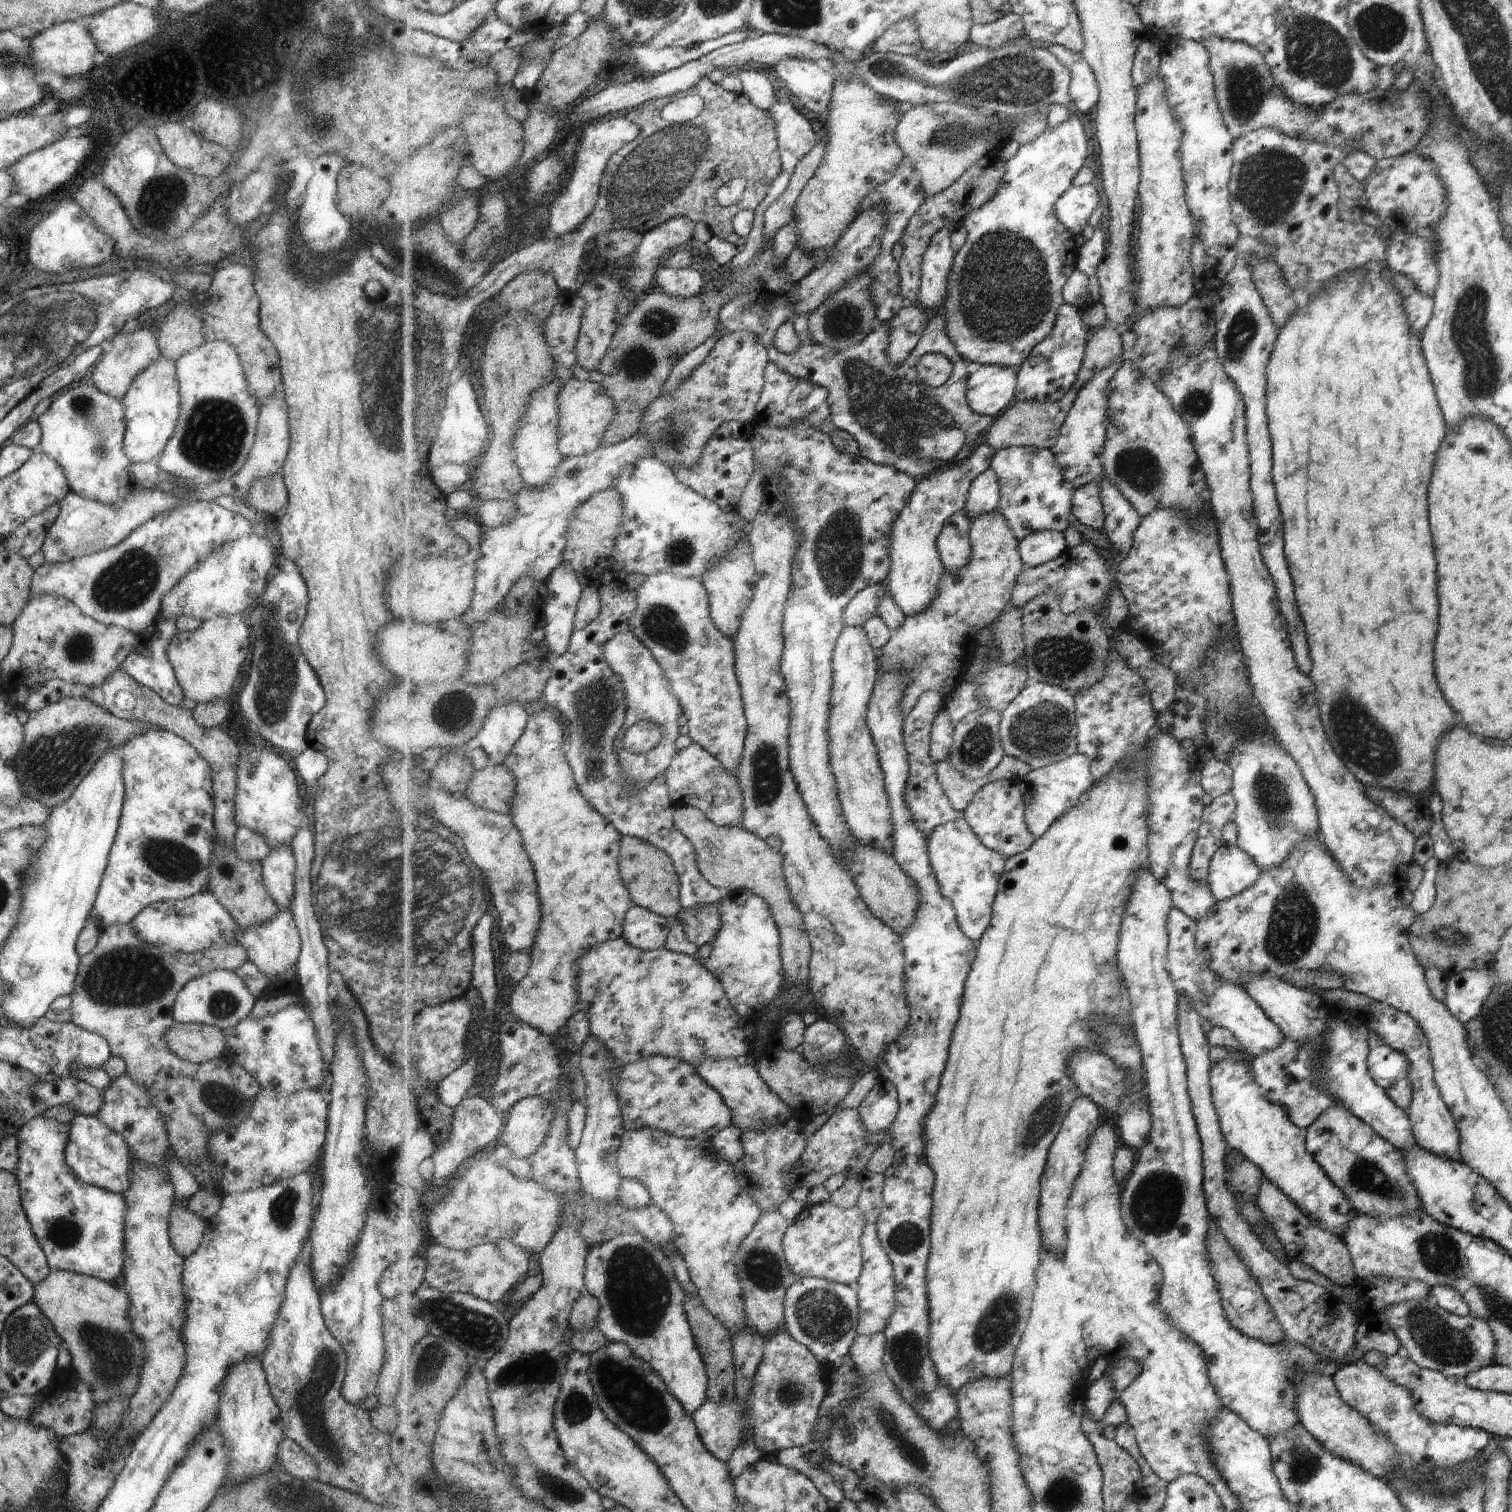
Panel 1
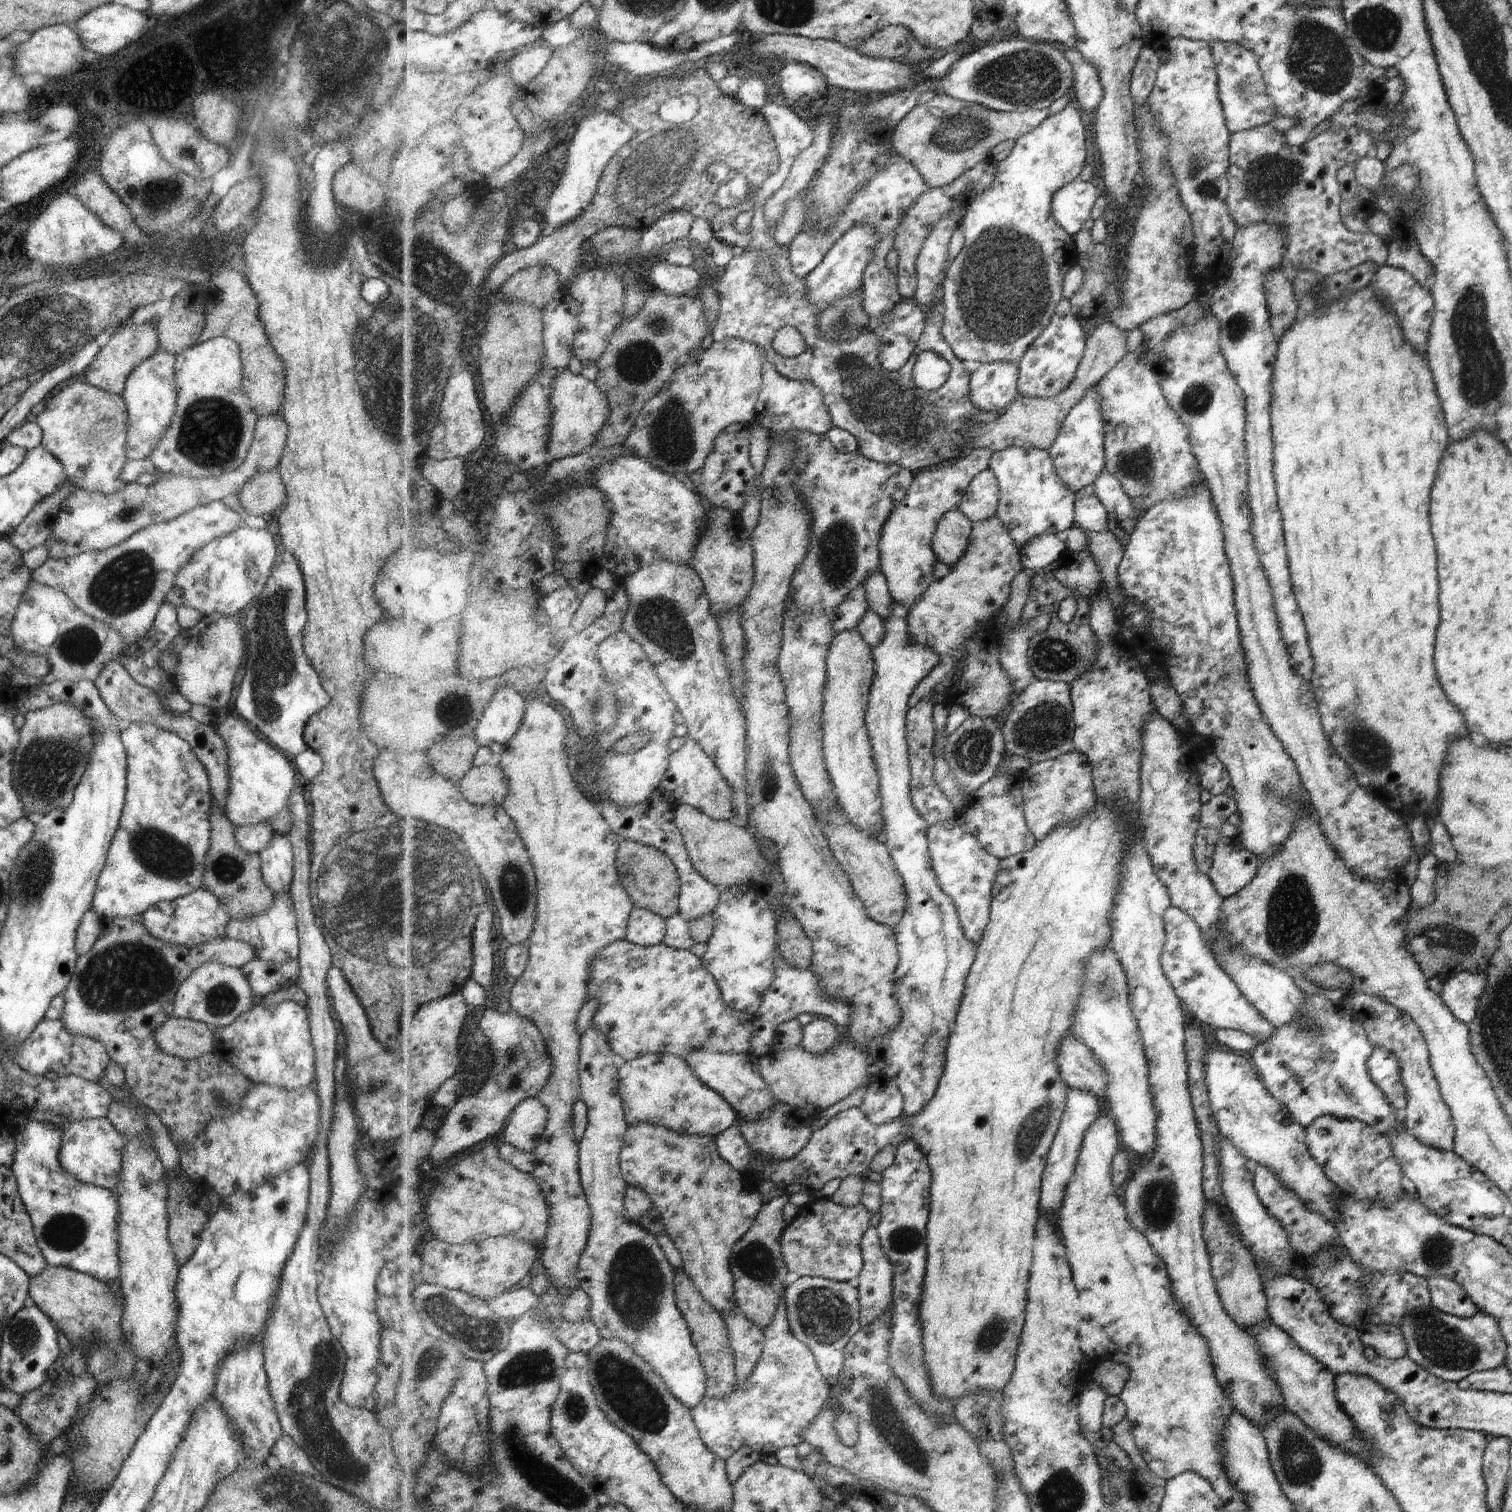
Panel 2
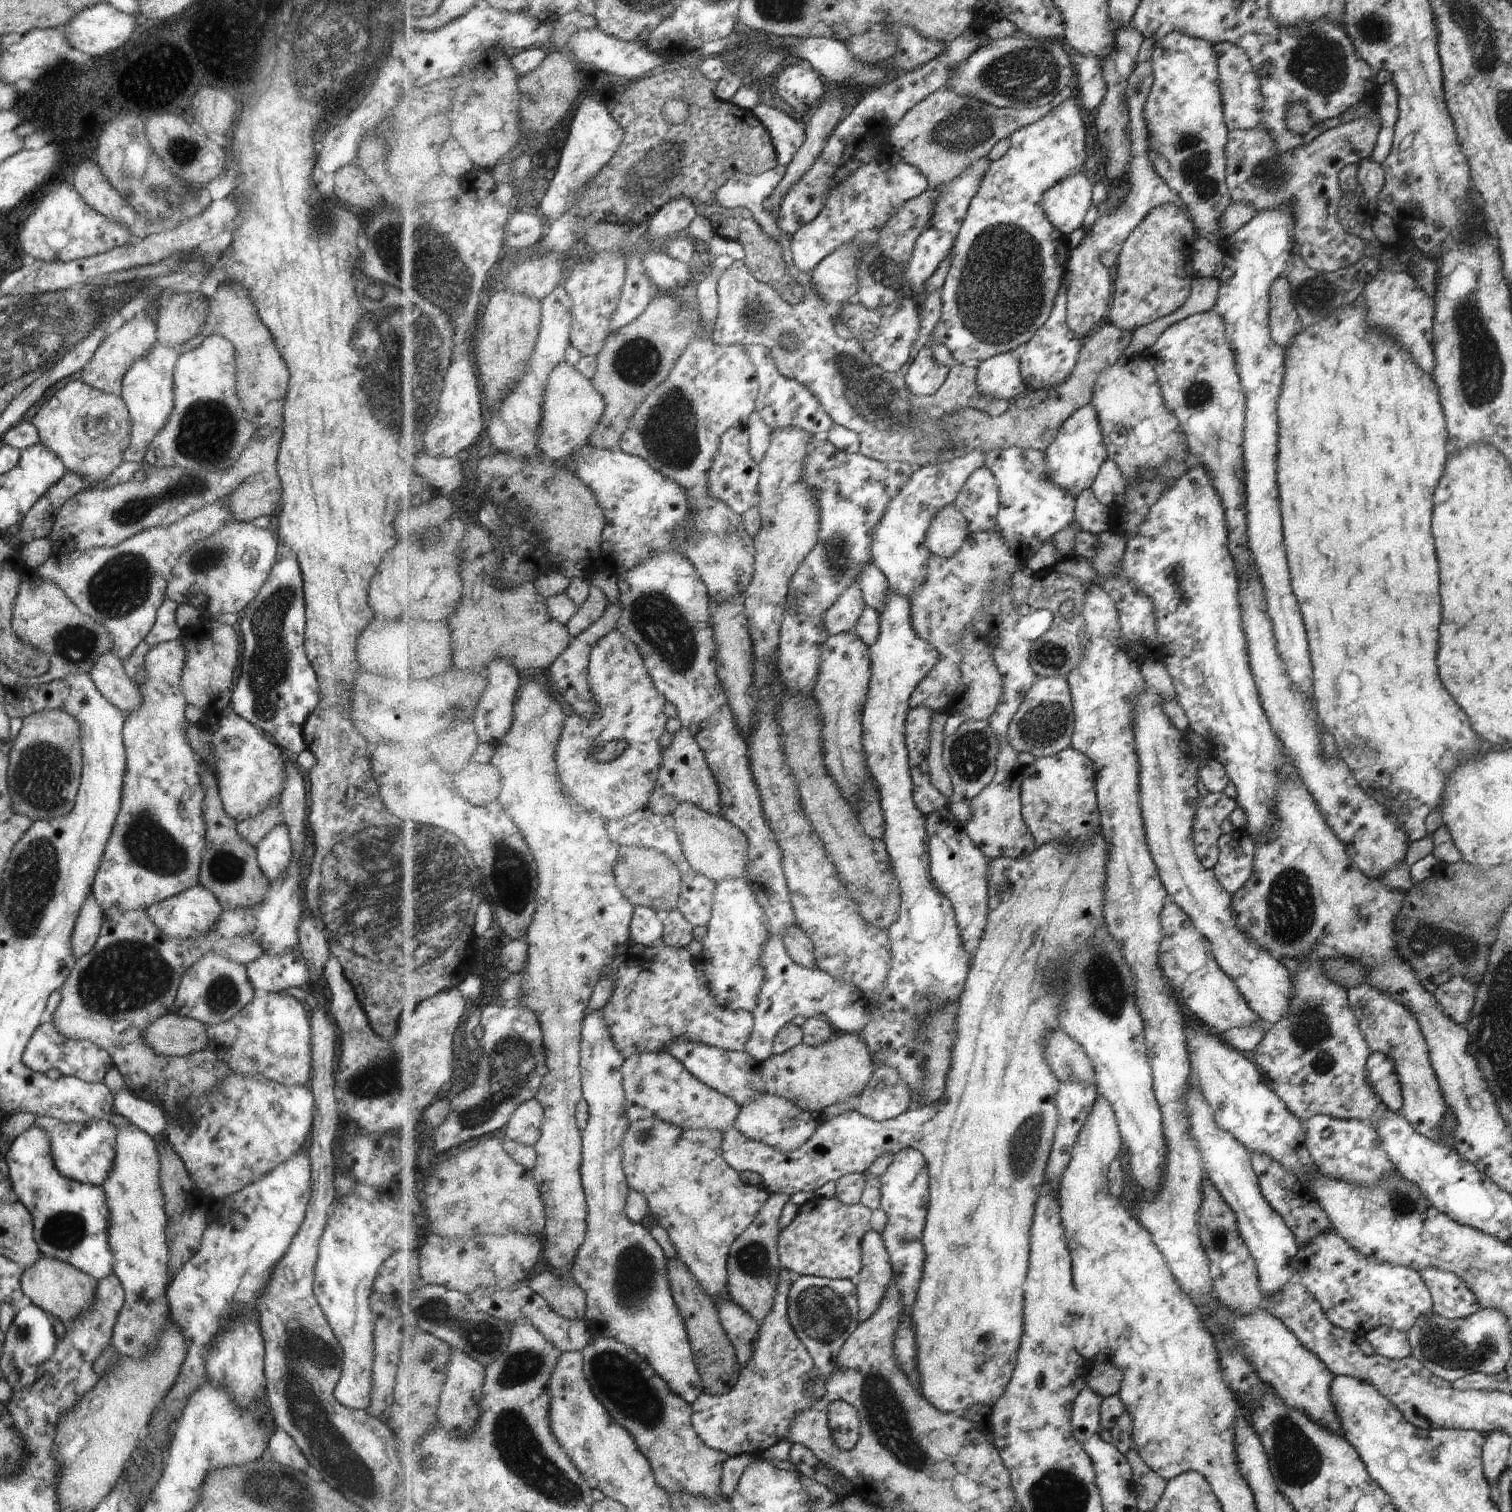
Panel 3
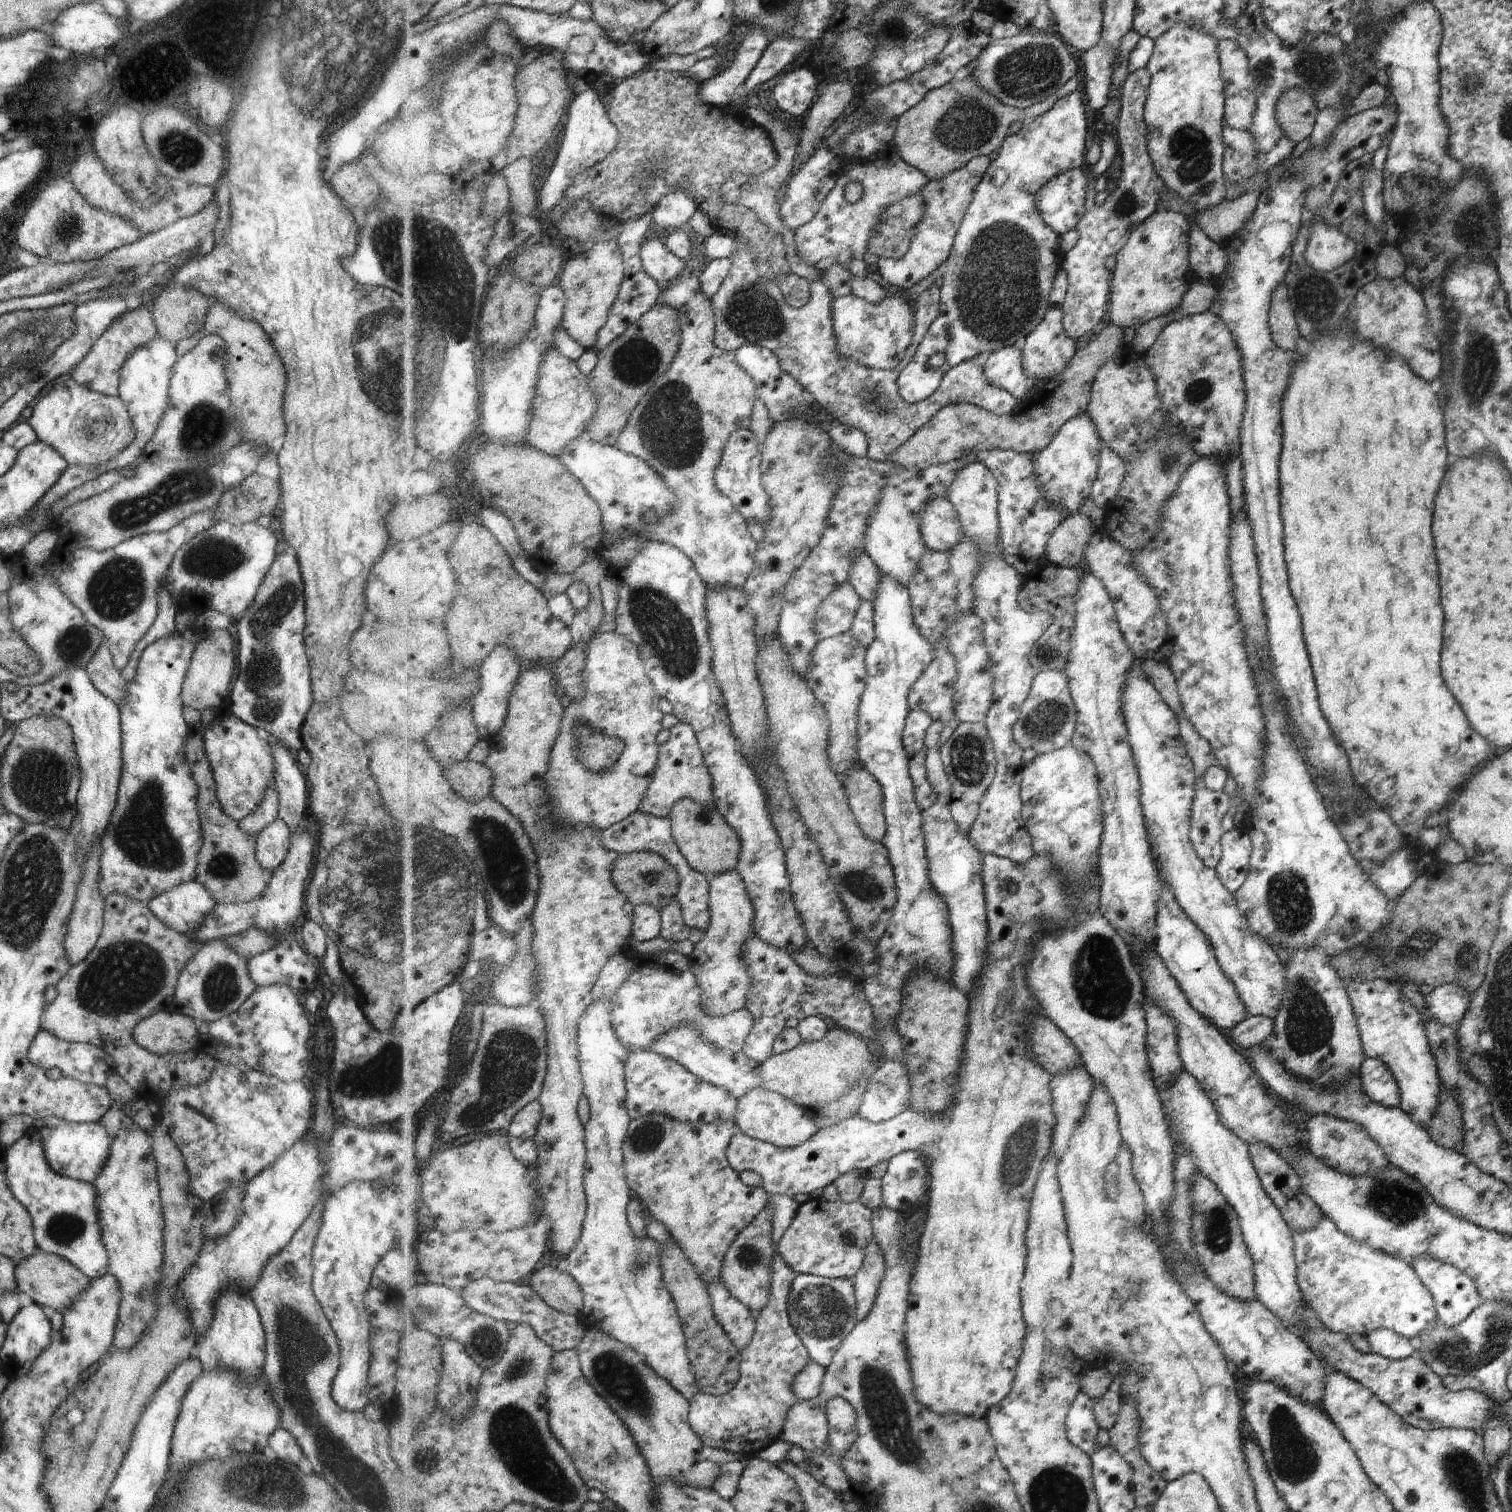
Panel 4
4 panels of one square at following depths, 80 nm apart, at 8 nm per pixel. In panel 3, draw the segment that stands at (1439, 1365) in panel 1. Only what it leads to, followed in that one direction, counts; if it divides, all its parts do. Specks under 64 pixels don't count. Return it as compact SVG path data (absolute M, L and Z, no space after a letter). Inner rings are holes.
M1480 1308L1462 1319L1446 1319L1431 1313L1417 1318L1405 1334L1408 1335L1410 1355L1433 1376L1449 1383L1471 1373L1499 1375L1511 1354L1510 1332L1502 1313Z

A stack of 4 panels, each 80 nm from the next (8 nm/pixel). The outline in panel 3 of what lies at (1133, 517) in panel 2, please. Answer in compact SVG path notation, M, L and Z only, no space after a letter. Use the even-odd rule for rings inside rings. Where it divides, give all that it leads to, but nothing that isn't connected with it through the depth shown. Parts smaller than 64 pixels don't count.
M1108 458L1091 489L1095 496L1109 507L1110 504L1121 504L1125 500L1127 487L1128 480L1124 477L1120 466Z

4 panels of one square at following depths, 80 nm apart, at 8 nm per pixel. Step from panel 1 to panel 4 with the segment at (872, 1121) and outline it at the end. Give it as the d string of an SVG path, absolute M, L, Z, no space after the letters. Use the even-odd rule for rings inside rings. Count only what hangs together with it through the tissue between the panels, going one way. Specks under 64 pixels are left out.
M882 1061L873 1070L863 1096L860 1115L880 1123L912 1108L912 1082L899 1061Z

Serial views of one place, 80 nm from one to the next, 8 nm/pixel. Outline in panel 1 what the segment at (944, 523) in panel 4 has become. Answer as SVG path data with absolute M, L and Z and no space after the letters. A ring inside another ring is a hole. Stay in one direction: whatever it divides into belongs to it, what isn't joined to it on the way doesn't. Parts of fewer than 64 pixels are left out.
M963 512L957 513L948 520L944 531L939 535L939 552L949 573L960 571L972 560L972 521Z

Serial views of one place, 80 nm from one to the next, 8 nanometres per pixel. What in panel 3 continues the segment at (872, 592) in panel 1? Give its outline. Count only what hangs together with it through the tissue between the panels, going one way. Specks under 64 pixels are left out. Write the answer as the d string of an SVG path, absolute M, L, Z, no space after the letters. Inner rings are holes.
M853 583L824 614L824 625L830 635L851 632L866 607L860 584Z

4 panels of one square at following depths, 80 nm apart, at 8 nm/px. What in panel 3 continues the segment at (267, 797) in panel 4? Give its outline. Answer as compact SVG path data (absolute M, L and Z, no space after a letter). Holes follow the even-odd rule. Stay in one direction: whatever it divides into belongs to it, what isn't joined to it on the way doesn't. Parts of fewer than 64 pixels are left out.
M277 801L270 803L263 812L255 817L236 823L236 829L241 838L246 839L255 848L256 844L269 832L279 821L280 812Z

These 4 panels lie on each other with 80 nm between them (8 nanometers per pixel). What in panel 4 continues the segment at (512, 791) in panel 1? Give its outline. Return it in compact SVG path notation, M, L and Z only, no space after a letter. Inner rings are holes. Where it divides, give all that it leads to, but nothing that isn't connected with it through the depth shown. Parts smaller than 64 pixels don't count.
M463 761L454 764L445 774L456 791L470 801L492 796L495 773L485 763Z

